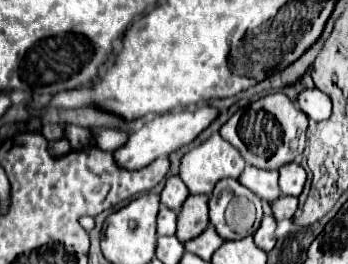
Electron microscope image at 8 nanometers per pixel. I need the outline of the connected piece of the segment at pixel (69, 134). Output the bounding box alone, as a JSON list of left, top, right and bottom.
[63,125,93,151]

